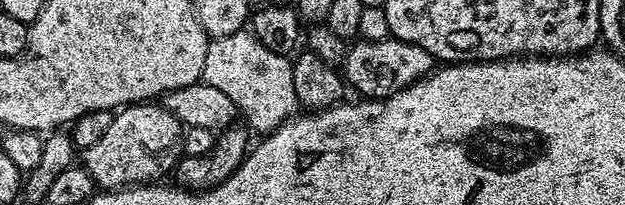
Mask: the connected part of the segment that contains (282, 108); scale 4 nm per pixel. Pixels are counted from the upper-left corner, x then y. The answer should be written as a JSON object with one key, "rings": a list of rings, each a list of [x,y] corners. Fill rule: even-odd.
{"rings":[[[245,30],[226,34],[226,38],[209,39],[202,80],[222,90],[236,104],[253,133],[267,134],[297,115],[292,66],[287,55],[268,50],[257,36]]]}

